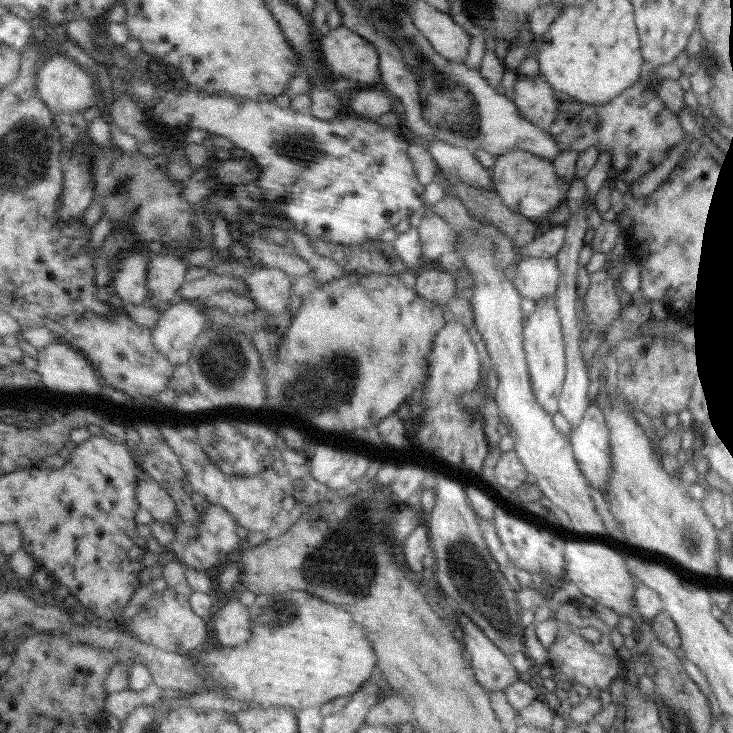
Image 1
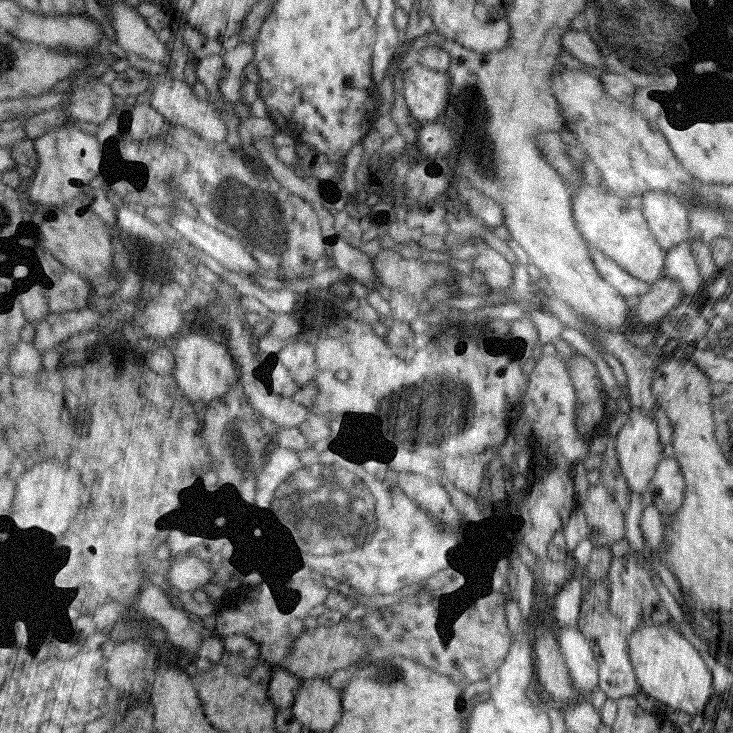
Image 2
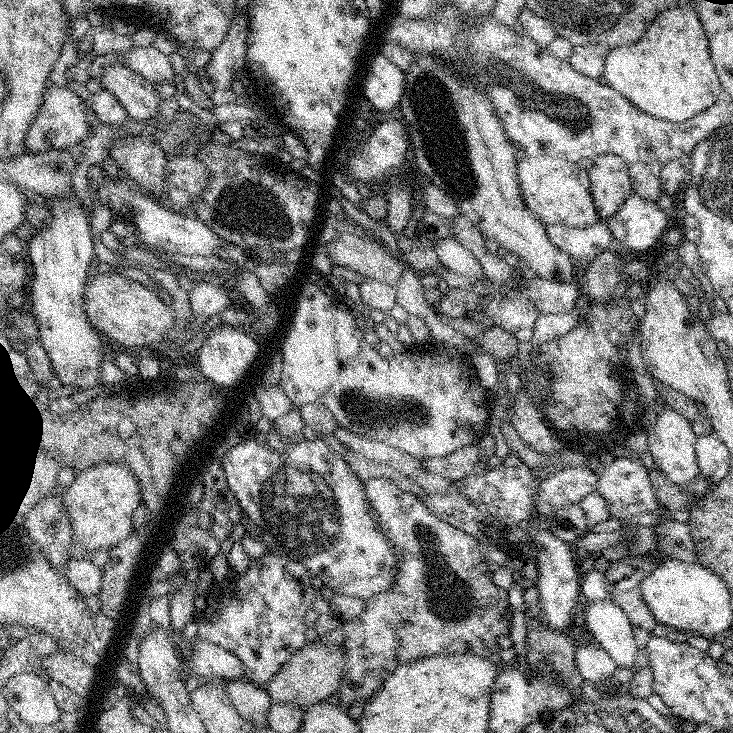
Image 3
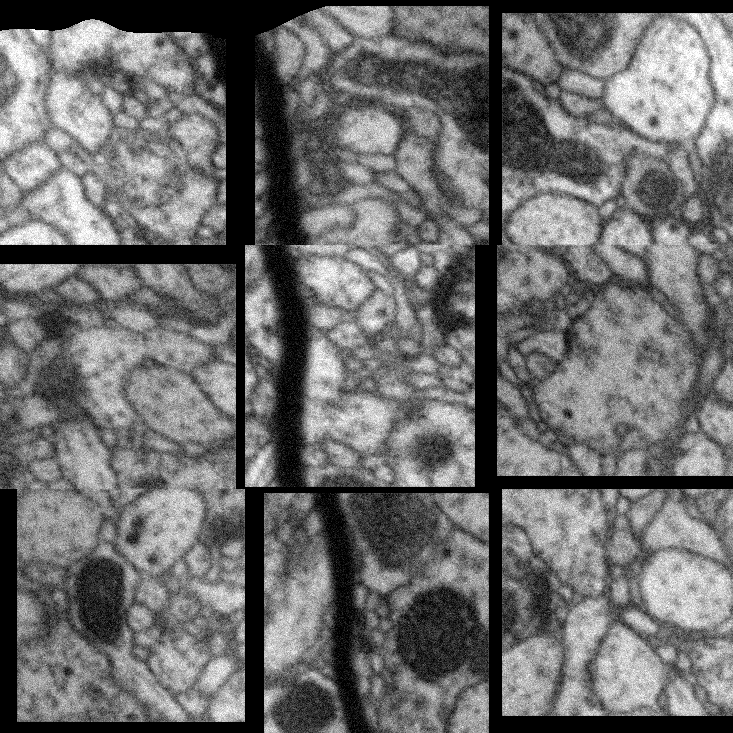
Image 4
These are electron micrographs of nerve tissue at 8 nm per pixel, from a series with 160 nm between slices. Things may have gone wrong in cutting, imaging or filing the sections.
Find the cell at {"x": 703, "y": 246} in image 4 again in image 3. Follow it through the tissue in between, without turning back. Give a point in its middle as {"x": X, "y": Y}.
{"x": 637, "y": 221}

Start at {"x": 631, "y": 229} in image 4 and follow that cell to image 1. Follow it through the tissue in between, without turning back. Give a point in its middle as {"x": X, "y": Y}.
{"x": 531, "y": 94}

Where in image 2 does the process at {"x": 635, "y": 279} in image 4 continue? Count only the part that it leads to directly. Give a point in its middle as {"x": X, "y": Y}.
{"x": 628, "y": 286}

